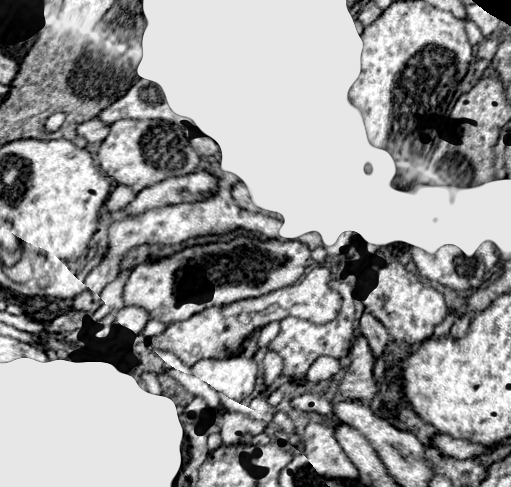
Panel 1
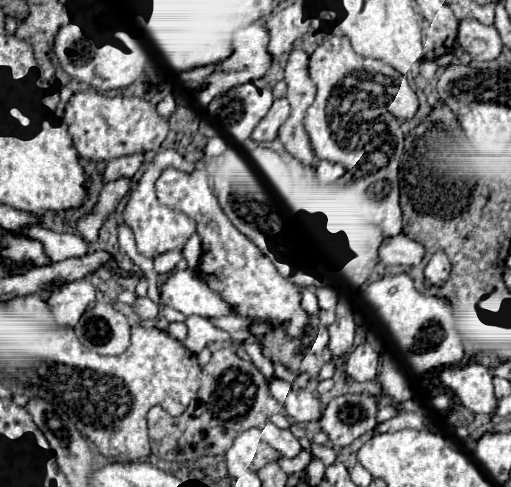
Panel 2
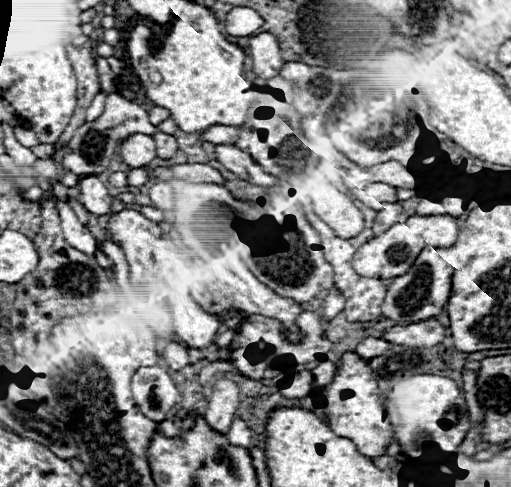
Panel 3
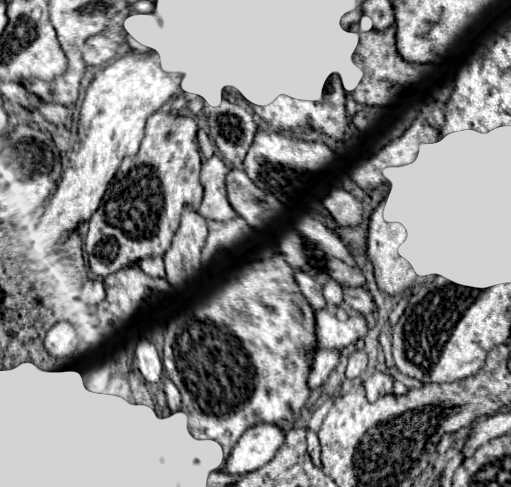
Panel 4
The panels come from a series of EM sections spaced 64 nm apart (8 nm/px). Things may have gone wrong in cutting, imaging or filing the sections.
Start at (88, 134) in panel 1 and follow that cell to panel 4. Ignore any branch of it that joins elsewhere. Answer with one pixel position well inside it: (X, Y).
(93, 292)

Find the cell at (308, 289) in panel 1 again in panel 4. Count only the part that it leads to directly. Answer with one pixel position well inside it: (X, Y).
(245, 356)

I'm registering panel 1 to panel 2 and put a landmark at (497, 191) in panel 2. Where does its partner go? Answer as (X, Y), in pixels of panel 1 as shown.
(58, 56)

